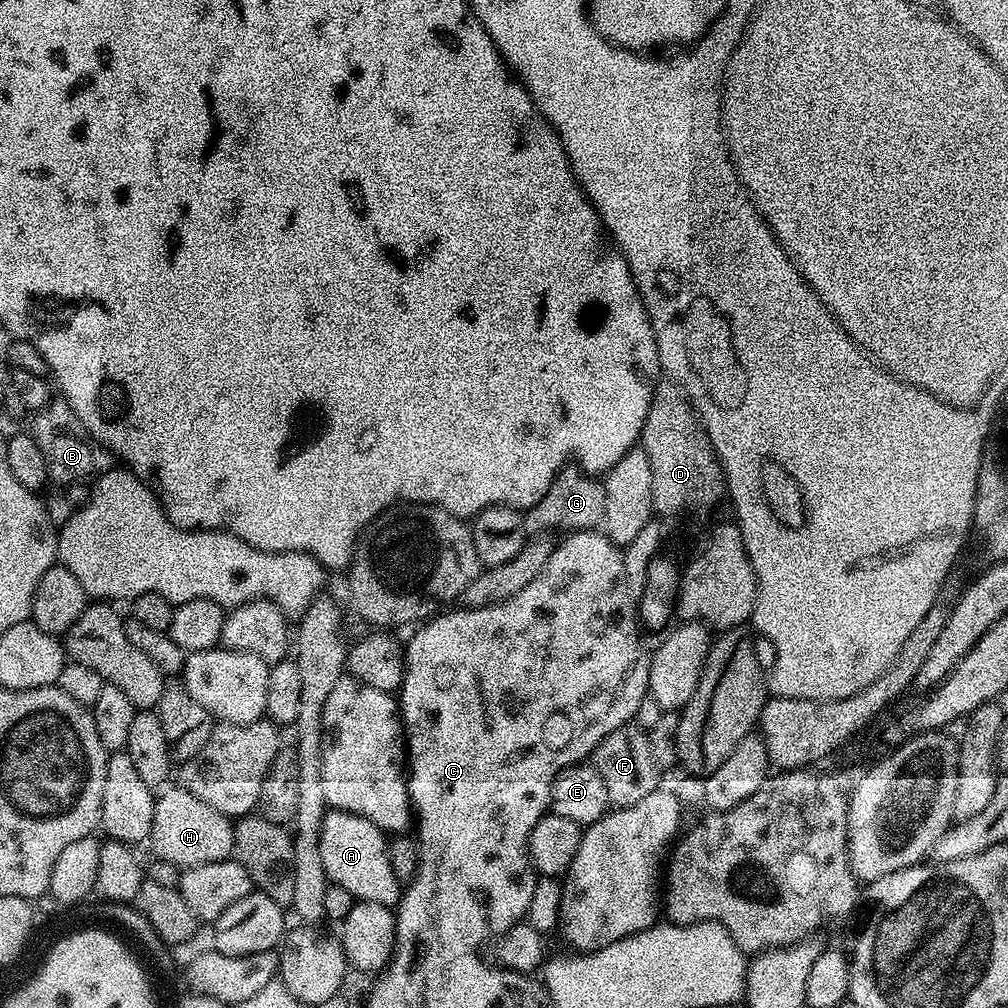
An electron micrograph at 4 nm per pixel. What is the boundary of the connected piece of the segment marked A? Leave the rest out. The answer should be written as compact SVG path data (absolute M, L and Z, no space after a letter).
M329 810L322 822L320 849L322 866L326 866L326 874L331 883L342 886L342 890L350 890L357 901L399 905L402 885L398 878L394 878L394 870L390 870L388 840L385 833L366 818L354 813Z

